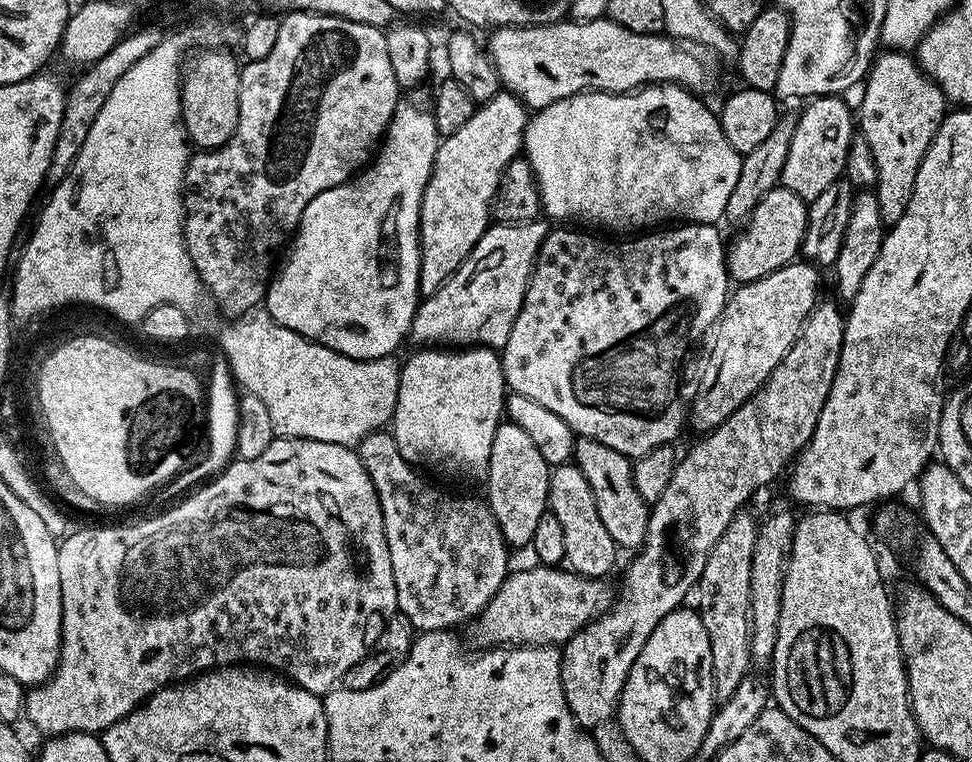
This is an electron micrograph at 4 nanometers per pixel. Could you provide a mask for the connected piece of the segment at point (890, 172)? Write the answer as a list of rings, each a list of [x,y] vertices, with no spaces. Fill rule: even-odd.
[[[881,51],[873,59],[863,85],[858,132],[869,144],[877,168],[874,191],[878,210],[885,225],[891,226],[902,218],[910,202],[918,166],[944,121],[946,101],[940,87],[924,74],[911,55],[903,52]]]

